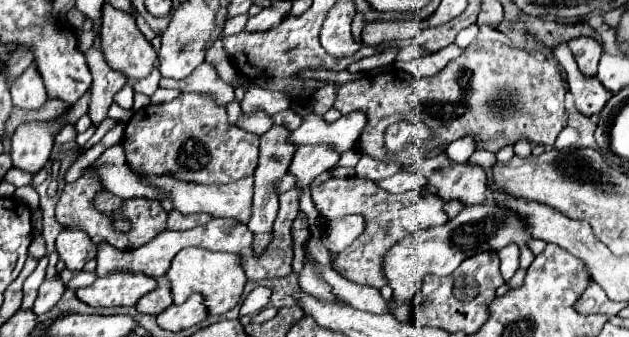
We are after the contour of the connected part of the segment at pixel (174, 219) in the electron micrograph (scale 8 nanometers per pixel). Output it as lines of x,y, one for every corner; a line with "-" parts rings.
169,212
169,230
191,230
199,224
207,224
211,220
209,214
181,214
181,212

